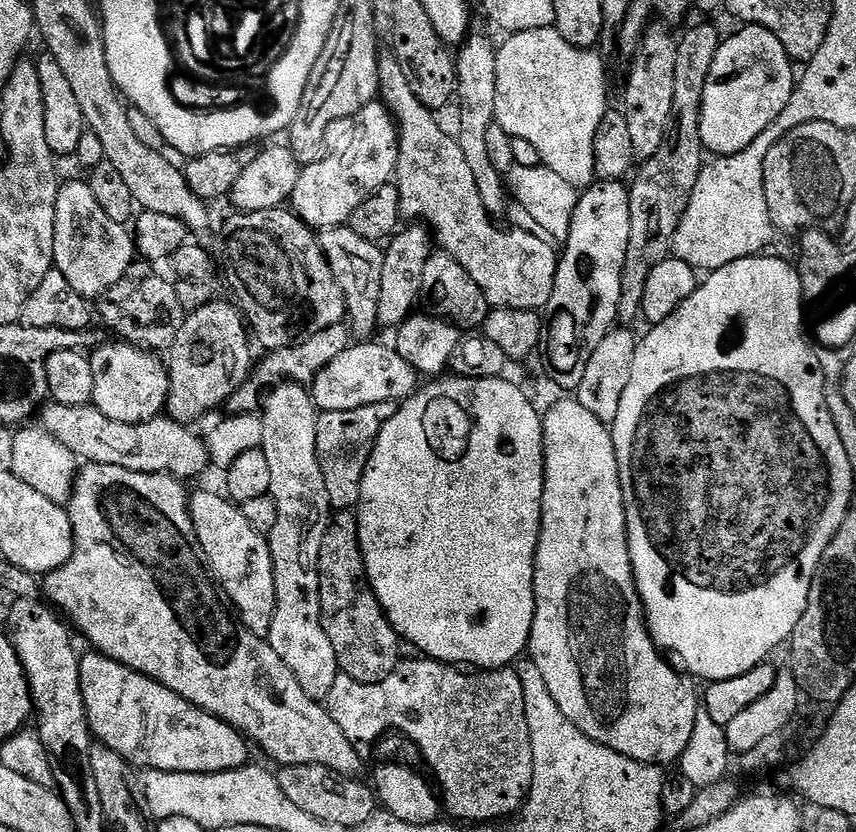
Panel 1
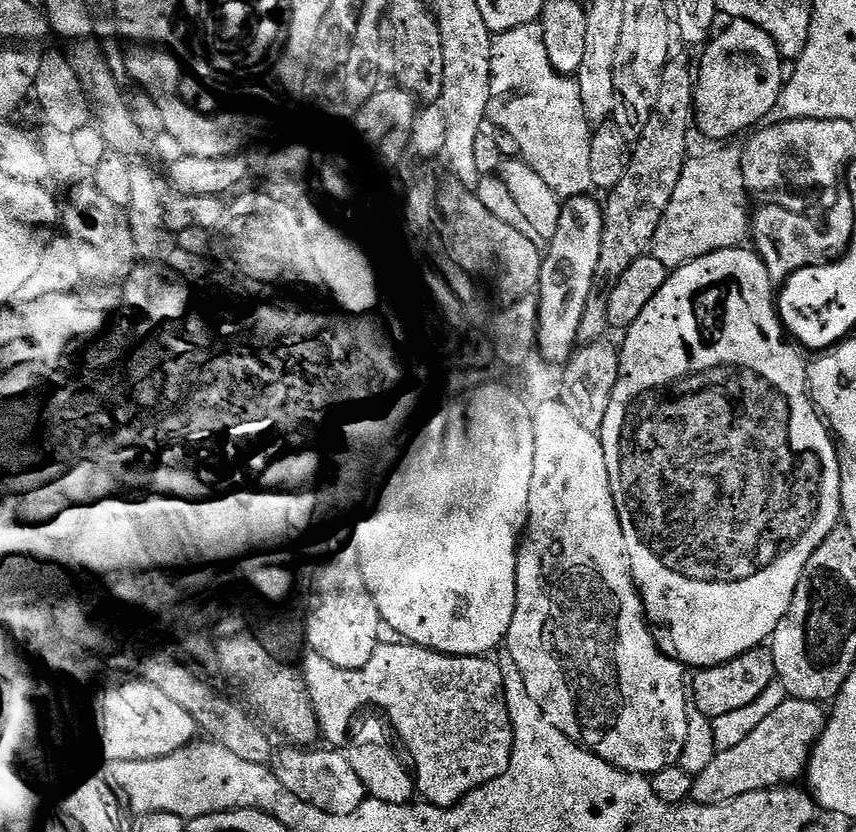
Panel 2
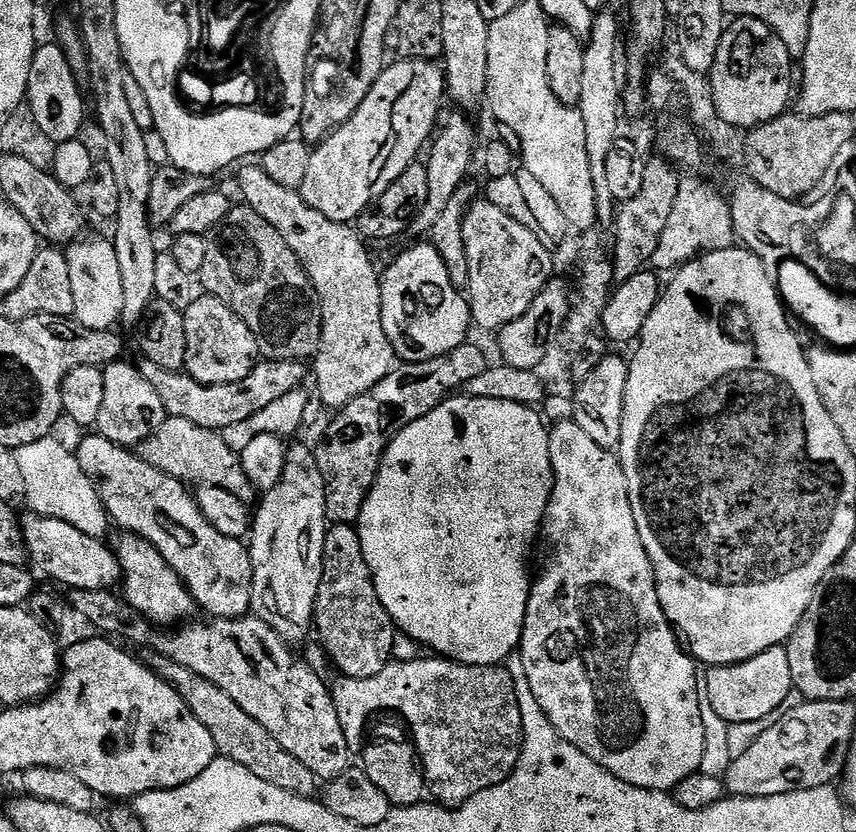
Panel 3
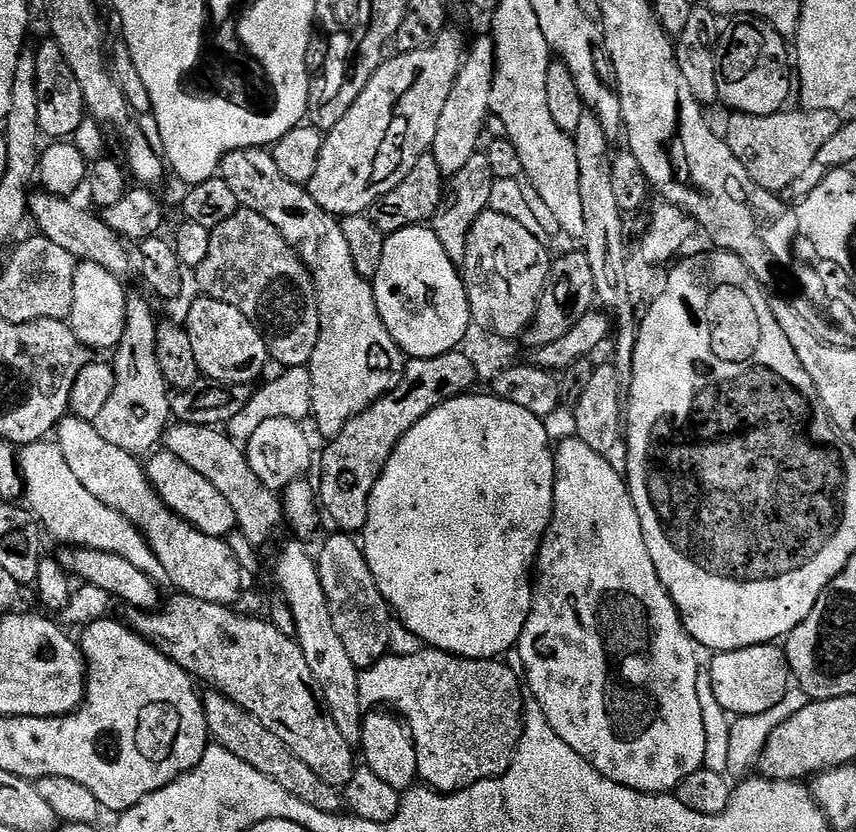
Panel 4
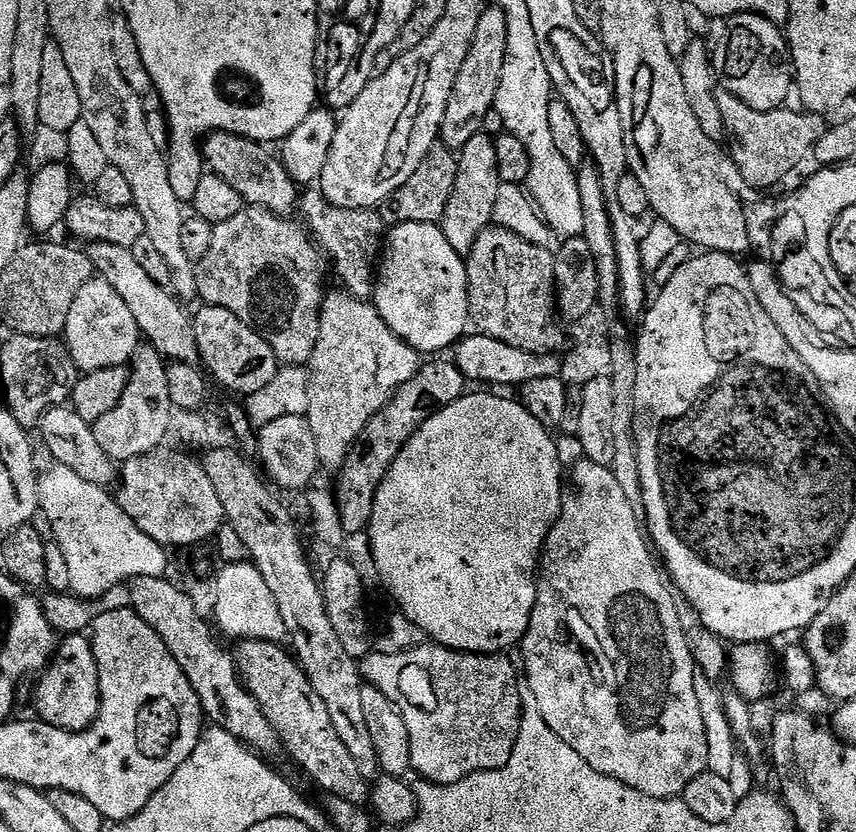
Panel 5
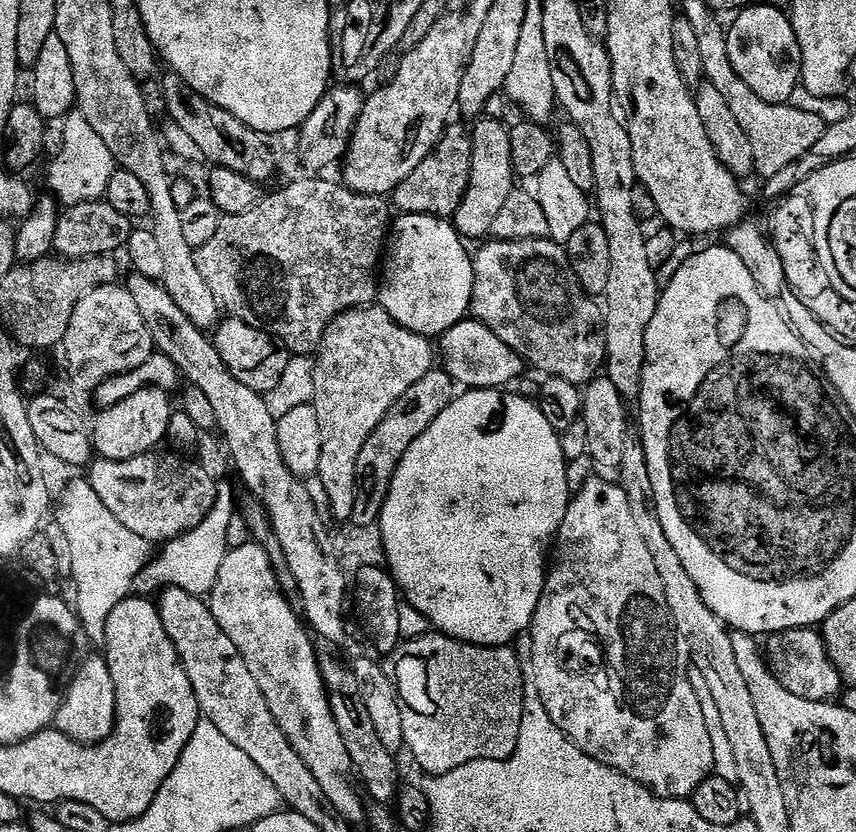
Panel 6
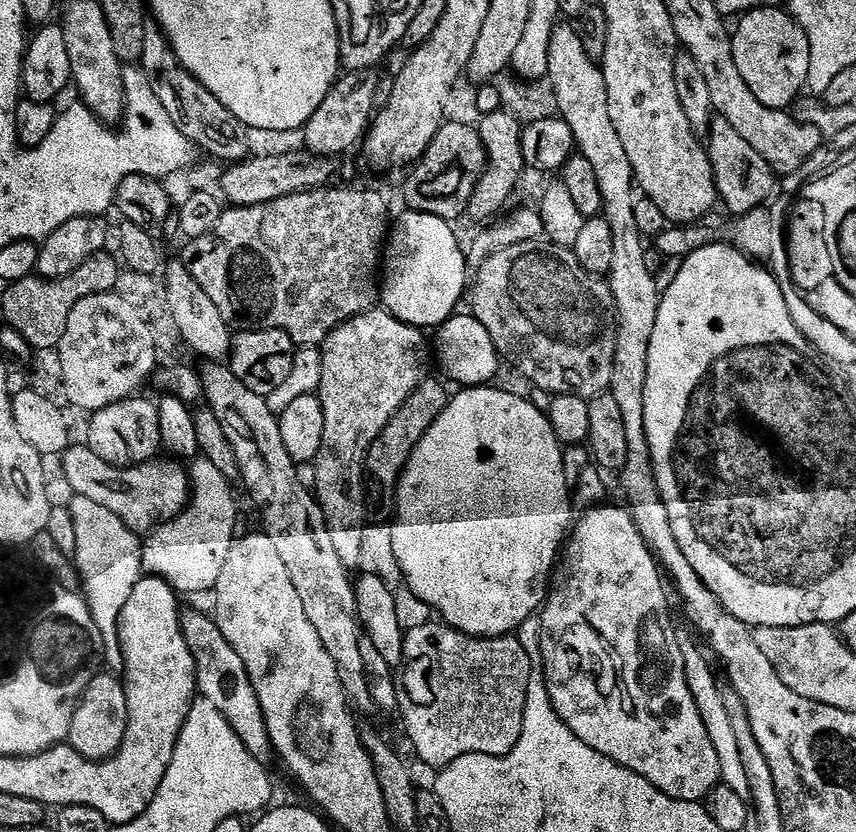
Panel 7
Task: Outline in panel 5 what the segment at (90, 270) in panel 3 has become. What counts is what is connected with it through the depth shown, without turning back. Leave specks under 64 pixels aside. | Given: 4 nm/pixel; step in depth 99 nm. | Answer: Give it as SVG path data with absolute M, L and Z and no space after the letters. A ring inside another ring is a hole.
M93 278L78 290L78 298L74 298L74 306L70 306L70 318L66 318L62 340L68 345L68 352L81 373L128 364L142 343L134 314L130 314L118 290L99 278Z

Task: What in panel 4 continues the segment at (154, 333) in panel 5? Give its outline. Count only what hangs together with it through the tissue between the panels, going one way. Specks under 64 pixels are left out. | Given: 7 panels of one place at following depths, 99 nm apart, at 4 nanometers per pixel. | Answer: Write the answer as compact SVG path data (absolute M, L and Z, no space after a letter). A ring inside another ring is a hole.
M36 190L29 195L28 210L31 219L36 219L39 235L50 238L50 242L62 246L78 262L90 260L98 262L100 266L106 266L115 276L127 277L127 272L134 268L134 260L128 257L129 245L123 236L119 236L95 211L87 212L79 208L71 199L63 196L53 196L45 190Z

